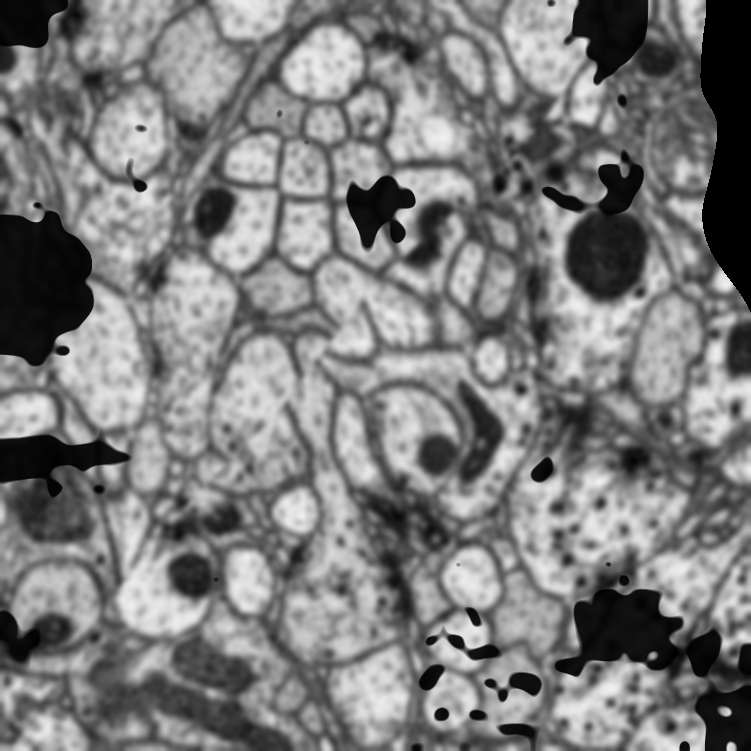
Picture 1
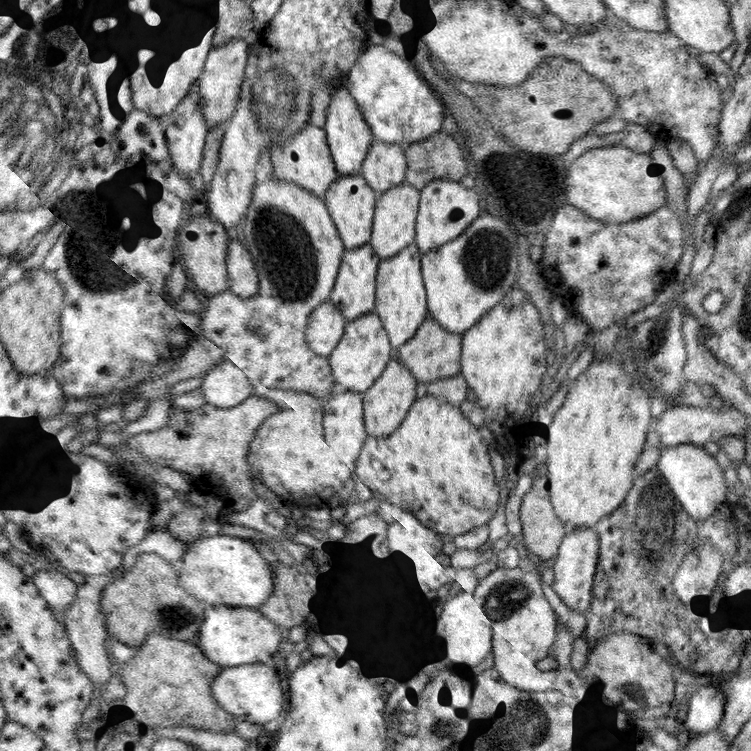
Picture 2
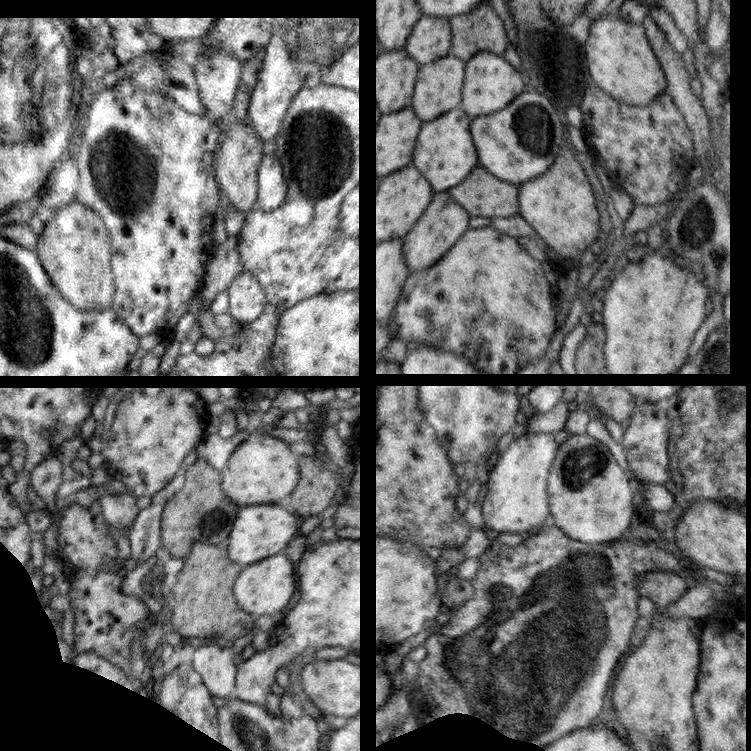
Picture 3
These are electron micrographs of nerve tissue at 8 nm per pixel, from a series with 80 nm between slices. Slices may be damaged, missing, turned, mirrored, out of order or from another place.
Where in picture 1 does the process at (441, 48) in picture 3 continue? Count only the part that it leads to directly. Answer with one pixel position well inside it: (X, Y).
(324, 124)

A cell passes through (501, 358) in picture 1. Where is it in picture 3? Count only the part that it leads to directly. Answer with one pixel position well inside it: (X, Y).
(248, 302)

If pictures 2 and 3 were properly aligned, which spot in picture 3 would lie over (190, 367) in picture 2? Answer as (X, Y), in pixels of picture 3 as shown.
(214, 284)

